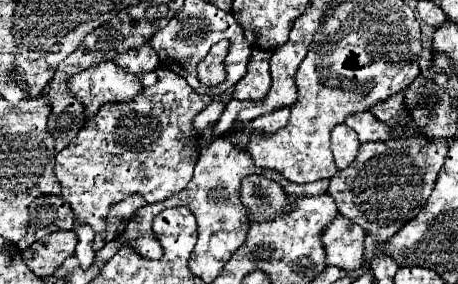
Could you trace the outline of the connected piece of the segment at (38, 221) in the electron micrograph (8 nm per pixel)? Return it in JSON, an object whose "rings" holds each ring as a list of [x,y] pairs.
{"rings":[[[38,196],[28,206],[30,228],[28,236],[18,242],[20,250],[26,250],[34,240],[40,240],[58,230],[72,230],[74,214],[70,204],[60,196]]]}

